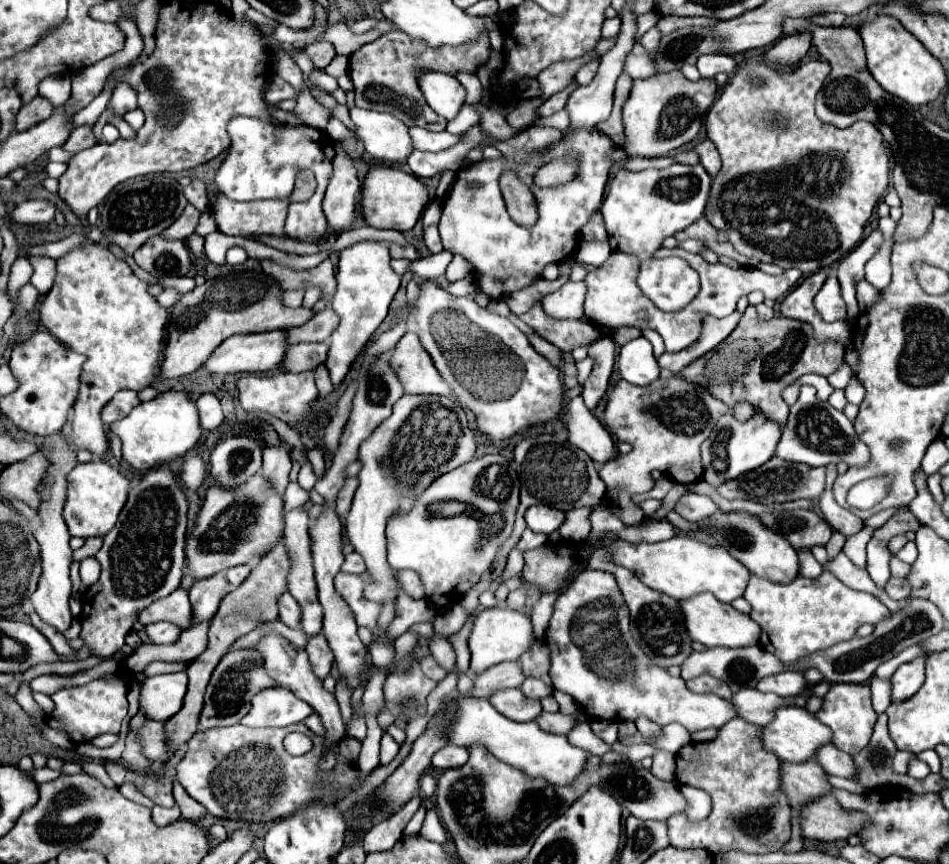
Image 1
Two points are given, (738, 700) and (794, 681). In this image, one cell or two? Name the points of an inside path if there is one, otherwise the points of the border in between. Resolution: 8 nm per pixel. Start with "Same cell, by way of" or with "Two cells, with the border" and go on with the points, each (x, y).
Two cells, with the border (756, 689), (763, 693), (776, 693), (778, 694), (778, 696), (783, 697), (797, 696)

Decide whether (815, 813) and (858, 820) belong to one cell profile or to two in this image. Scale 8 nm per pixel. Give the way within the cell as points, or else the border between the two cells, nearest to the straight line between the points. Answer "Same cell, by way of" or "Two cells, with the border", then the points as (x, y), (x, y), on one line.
Same cell, by way of (836, 820)

